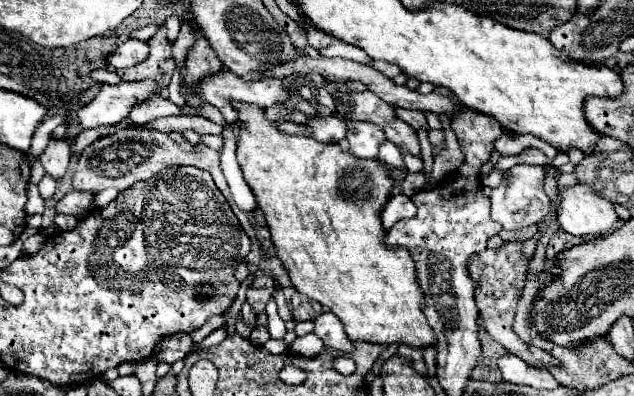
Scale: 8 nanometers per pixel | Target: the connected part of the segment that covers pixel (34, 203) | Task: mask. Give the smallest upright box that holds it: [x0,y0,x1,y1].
[25,183,43,215]

